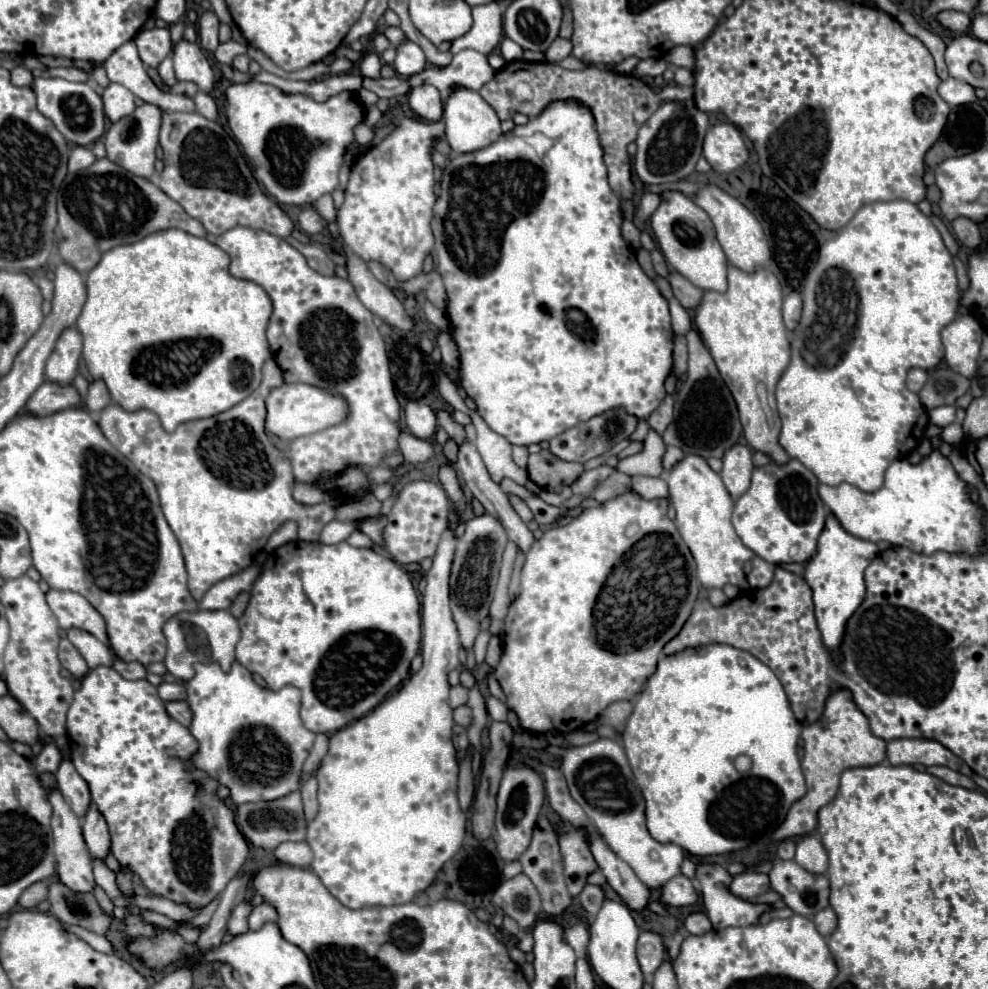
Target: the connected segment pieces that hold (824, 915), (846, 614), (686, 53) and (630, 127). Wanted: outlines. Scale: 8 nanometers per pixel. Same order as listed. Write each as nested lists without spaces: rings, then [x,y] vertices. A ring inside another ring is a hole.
[[[826,907],[826,909],[822,909],[822,911],[814,917],[814,923],[816,923],[816,927],[818,927],[818,933],[820,933],[822,937],[828,937],[828,935],[832,935],[832,931],[836,929],[838,919],[836,919],[836,913],[834,913],[830,907]]]
[[[834,515],[826,517],[826,527],[818,539],[818,551],[816,555],[806,563],[804,579],[810,585],[813,593],[814,613],[818,621],[818,629],[822,633],[824,647],[830,651],[832,661],[840,663],[840,645],[842,635],[846,629],[848,619],[854,615],[854,611],[860,607],[866,595],[864,587],[864,569],[870,565],[870,561],[878,555],[878,545],[872,541],[858,539],[842,529],[842,525],[836,521]]]
[[[674,47],[668,51],[666,55],[666,61],[670,65],[676,65],[676,67],[684,67],[684,69],[692,69],[694,67],[694,51],[692,47]]]
[[[514,61],[502,67],[490,83],[486,83],[480,89],[482,99],[496,111],[498,119],[510,119],[514,111],[524,113],[528,117],[540,115],[540,111],[556,101],[556,99],[580,99],[584,105],[588,105],[594,113],[596,119],[596,129],[600,133],[600,141],[604,147],[604,161],[608,167],[608,179],[610,187],[616,195],[622,199],[632,199],[634,197],[634,183],[632,183],[632,169],[630,169],[630,157],[626,153],[628,143],[636,139],[638,127],[658,109],[660,101],[656,93],[636,75],[622,75],[614,73],[608,69],[598,69],[598,67],[588,67],[584,71],[568,71],[560,65],[554,63],[526,63],[526,61]],[[526,81],[532,89],[532,101],[516,101],[512,95],[512,89],[516,83]]]

